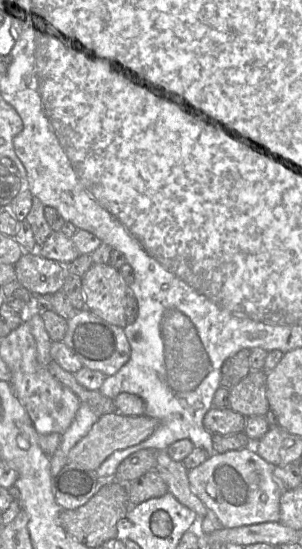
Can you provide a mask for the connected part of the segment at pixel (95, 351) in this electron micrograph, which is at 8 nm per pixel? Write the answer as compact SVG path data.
M88 309L75 311L67 320L67 331L62 340L78 357L83 366L106 376L117 373L130 358L130 344L124 328L110 324Z

